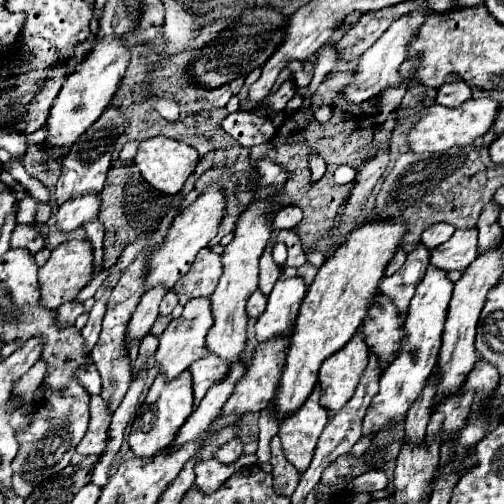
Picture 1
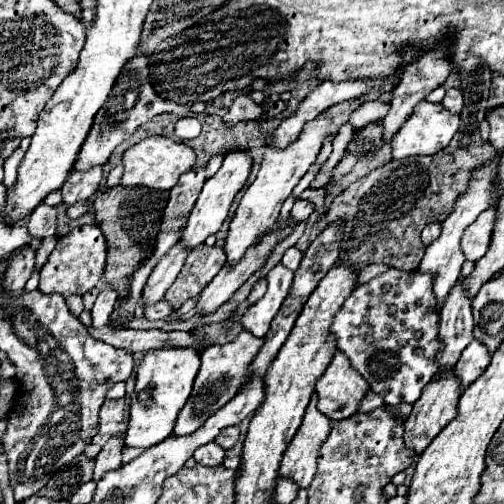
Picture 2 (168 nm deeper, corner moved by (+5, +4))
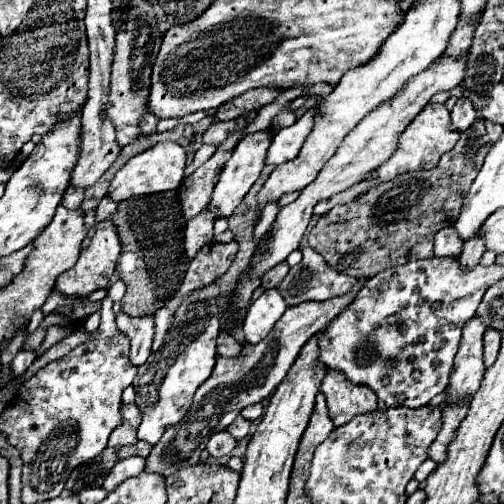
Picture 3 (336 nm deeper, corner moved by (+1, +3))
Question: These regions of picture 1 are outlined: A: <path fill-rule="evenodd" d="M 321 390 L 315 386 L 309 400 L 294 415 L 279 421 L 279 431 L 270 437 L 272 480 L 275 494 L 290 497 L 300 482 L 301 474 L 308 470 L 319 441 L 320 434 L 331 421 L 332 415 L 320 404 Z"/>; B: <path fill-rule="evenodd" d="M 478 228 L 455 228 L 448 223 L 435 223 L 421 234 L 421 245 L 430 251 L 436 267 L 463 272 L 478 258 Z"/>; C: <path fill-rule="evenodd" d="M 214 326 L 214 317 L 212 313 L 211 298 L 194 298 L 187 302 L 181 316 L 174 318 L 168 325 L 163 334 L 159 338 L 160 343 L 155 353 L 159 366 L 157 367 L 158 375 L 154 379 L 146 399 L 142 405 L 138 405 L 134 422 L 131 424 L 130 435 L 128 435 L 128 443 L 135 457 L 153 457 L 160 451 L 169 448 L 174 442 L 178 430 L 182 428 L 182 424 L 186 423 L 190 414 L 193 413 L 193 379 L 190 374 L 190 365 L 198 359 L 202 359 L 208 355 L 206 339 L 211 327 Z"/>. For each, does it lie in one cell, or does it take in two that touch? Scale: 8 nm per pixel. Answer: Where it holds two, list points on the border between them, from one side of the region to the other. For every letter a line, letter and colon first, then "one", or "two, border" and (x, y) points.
A: two, border (277, 433), (282, 453), (286, 460), (300, 474)
B: two, border (456, 228), (448, 240), (431, 252)
C: two, border (188, 369), (186, 368), (180, 374), (171, 378), (164, 373), (159, 374)

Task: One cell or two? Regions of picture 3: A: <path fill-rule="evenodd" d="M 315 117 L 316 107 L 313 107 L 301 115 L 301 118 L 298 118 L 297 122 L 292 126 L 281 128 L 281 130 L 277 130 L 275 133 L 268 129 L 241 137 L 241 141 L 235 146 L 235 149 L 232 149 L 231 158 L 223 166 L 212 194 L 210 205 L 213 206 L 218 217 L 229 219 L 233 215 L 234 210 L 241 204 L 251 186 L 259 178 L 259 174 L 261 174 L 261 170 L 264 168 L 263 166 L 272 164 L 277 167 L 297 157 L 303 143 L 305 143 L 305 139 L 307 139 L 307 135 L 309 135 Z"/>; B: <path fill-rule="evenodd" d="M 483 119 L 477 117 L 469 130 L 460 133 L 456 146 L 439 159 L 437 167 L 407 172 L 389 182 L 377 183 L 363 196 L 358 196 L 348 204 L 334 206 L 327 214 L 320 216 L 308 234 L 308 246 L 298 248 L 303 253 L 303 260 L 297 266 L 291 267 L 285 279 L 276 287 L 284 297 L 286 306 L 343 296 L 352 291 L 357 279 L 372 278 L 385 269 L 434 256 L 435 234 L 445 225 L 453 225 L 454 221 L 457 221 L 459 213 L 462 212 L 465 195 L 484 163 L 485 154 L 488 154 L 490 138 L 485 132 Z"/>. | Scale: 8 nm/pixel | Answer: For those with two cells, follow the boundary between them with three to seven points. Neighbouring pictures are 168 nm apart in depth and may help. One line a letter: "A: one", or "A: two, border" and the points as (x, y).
A: two, border (274, 133), (265, 154), (264, 162), (266, 164)
B: two, border (308, 246), (316, 251), (334, 269), (357, 278)

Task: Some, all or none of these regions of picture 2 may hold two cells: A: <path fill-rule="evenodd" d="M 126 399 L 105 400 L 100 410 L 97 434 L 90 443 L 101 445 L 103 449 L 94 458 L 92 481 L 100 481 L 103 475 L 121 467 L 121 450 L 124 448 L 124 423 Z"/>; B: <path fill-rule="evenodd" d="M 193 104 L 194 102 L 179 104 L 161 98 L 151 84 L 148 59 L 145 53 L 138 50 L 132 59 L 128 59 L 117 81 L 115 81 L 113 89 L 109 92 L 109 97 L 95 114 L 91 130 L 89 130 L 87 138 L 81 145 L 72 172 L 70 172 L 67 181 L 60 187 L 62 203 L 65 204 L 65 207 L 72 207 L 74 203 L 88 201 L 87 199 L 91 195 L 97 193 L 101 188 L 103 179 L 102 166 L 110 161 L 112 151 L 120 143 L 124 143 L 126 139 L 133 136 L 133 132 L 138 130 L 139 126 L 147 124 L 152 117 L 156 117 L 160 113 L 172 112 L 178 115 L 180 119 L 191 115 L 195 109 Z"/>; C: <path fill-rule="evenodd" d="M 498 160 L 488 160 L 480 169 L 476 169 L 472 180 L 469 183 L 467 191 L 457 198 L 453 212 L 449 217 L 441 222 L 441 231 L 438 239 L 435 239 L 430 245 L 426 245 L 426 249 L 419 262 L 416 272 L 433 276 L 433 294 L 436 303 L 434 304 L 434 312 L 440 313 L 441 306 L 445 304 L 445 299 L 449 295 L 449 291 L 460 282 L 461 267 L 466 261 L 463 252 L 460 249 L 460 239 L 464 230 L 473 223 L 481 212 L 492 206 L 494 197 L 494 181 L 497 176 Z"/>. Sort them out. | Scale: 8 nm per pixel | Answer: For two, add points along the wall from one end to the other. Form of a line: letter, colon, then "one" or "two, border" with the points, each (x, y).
A: two, border (122, 435), (114, 433), (101, 445)
B: two, border (101, 166), (93, 166), (84, 172), (72, 171)
C: one

